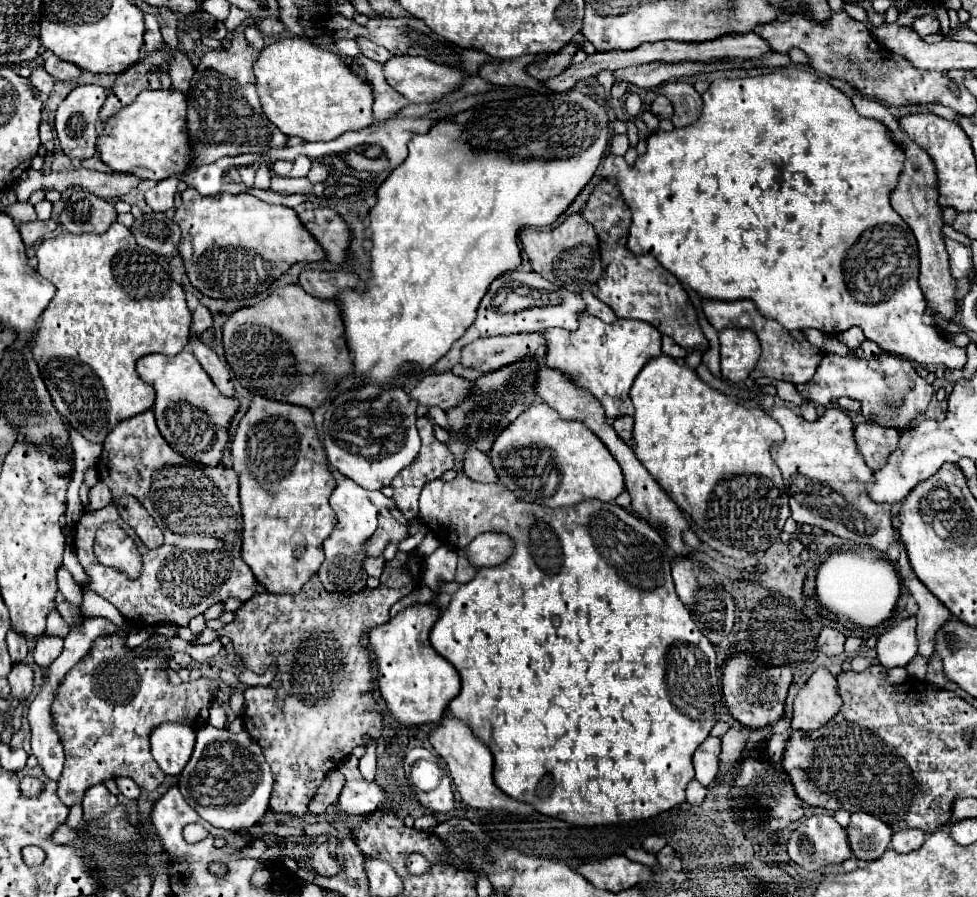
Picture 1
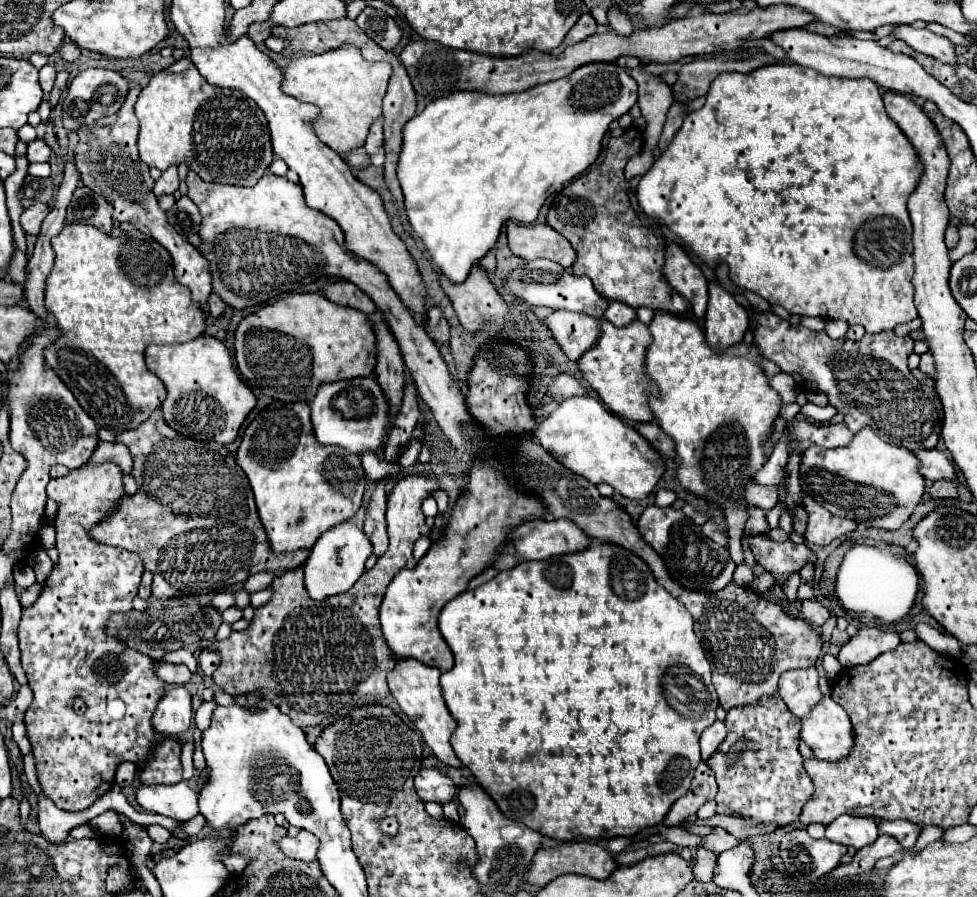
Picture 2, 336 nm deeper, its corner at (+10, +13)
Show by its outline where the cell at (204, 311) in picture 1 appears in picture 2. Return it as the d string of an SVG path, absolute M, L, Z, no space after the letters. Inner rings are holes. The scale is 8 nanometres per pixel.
M210 294L210 298L208 298L208 310L210 310L210 316L214 316L214 318L218 318L222 312L224 312L224 308L226 308L226 304L224 304L224 300L218 296L218 294Z

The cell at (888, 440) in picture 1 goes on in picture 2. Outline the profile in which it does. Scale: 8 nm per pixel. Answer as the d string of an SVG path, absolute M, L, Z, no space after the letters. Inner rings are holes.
M918 450L914 452L922 466L920 466L920 472L924 474L926 480L958 480L958 472L952 464L952 460L944 454L944 452L938 452L938 450Z

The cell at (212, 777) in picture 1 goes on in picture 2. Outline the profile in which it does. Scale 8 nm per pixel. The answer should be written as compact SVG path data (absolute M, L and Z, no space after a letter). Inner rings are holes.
M186 780L172 786L140 786L136 788L136 802L146 812L186 822L198 814L198 792L202 786L204 780L200 780L198 790L192 790Z

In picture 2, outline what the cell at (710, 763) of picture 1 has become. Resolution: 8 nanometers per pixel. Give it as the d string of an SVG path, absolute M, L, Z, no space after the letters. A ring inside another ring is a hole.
M716 720L712 728L706 728L700 736L700 748L702 748L702 760L708 760L716 748L722 744L722 740L726 738L726 724Z

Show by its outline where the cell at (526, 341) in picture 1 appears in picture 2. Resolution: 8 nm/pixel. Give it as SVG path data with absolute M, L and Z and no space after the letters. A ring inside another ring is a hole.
M556 310L546 318L556 342L570 360L578 360L600 338L600 320L588 314Z

